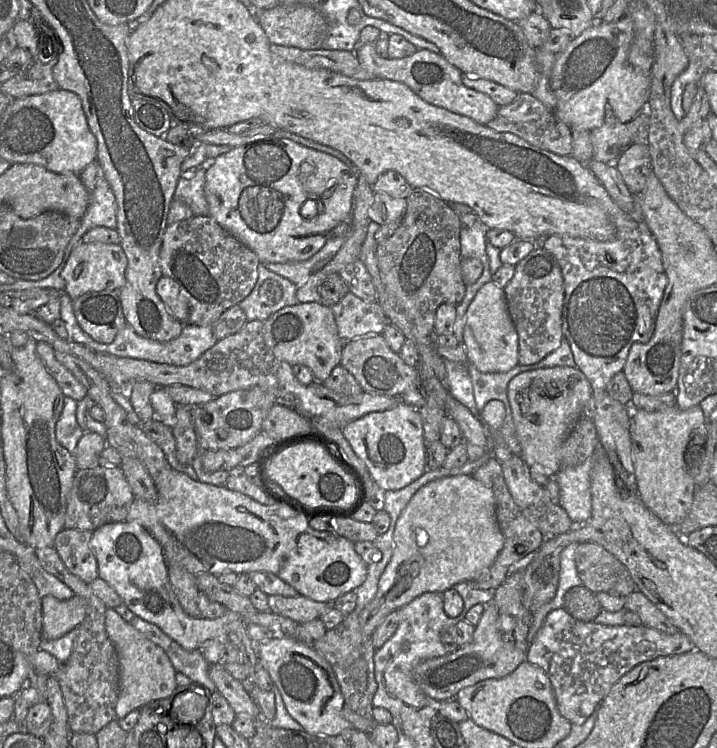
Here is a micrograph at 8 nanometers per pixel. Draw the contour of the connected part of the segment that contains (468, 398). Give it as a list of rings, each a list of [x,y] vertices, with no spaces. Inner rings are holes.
[[[444,359],[447,372],[449,393],[473,414],[478,414],[473,386],[467,371],[467,365]]]

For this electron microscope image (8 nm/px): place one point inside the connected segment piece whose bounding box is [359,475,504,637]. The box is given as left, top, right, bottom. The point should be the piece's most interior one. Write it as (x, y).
(448, 532)

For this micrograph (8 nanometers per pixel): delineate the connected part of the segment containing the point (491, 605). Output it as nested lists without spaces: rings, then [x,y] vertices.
[[[491,600],[483,605],[483,613],[470,643],[442,657],[422,660],[413,669],[413,680],[429,697],[438,701],[455,699],[462,688],[482,680],[504,677],[525,661],[525,650],[506,648],[499,632],[499,613],[495,602]]]

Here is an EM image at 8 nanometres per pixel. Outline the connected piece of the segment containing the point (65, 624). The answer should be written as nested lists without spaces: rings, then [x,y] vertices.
[[[47,595],[41,598],[41,639],[54,640],[75,629],[85,618],[87,604],[74,595],[68,600],[59,600]]]

